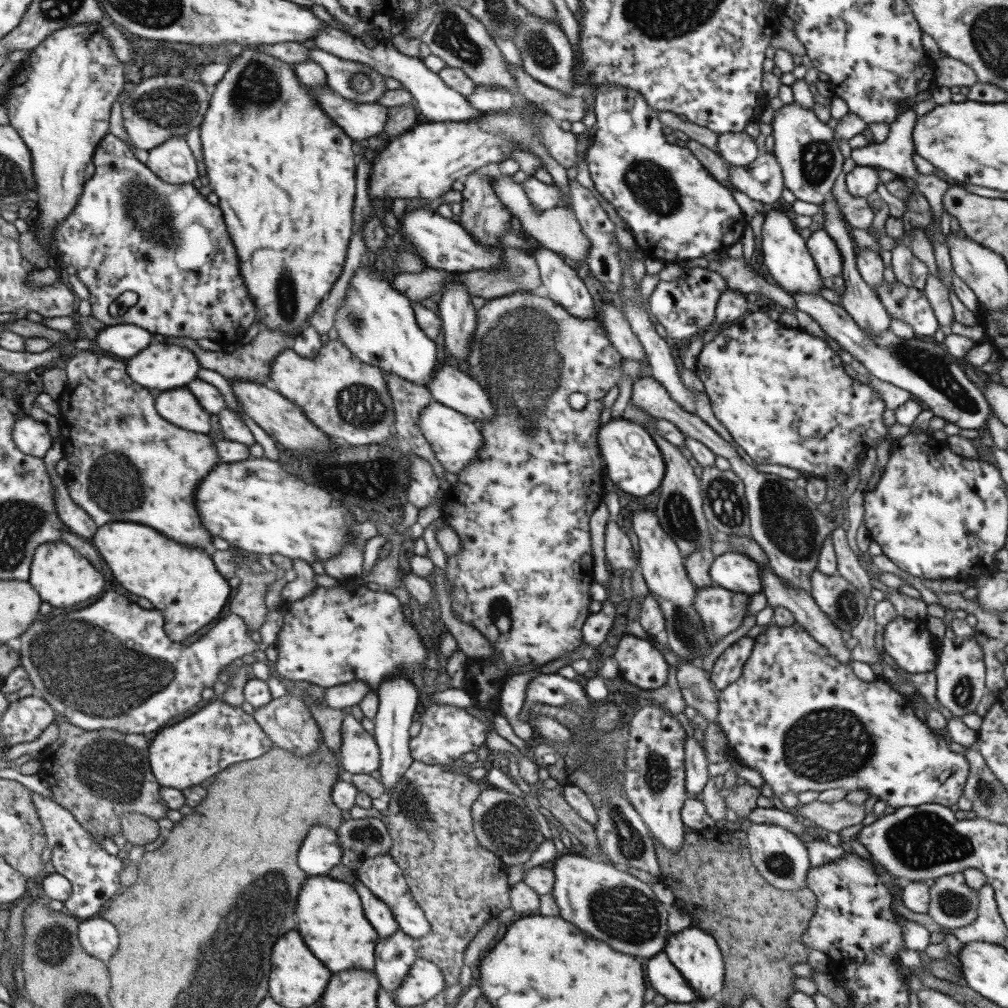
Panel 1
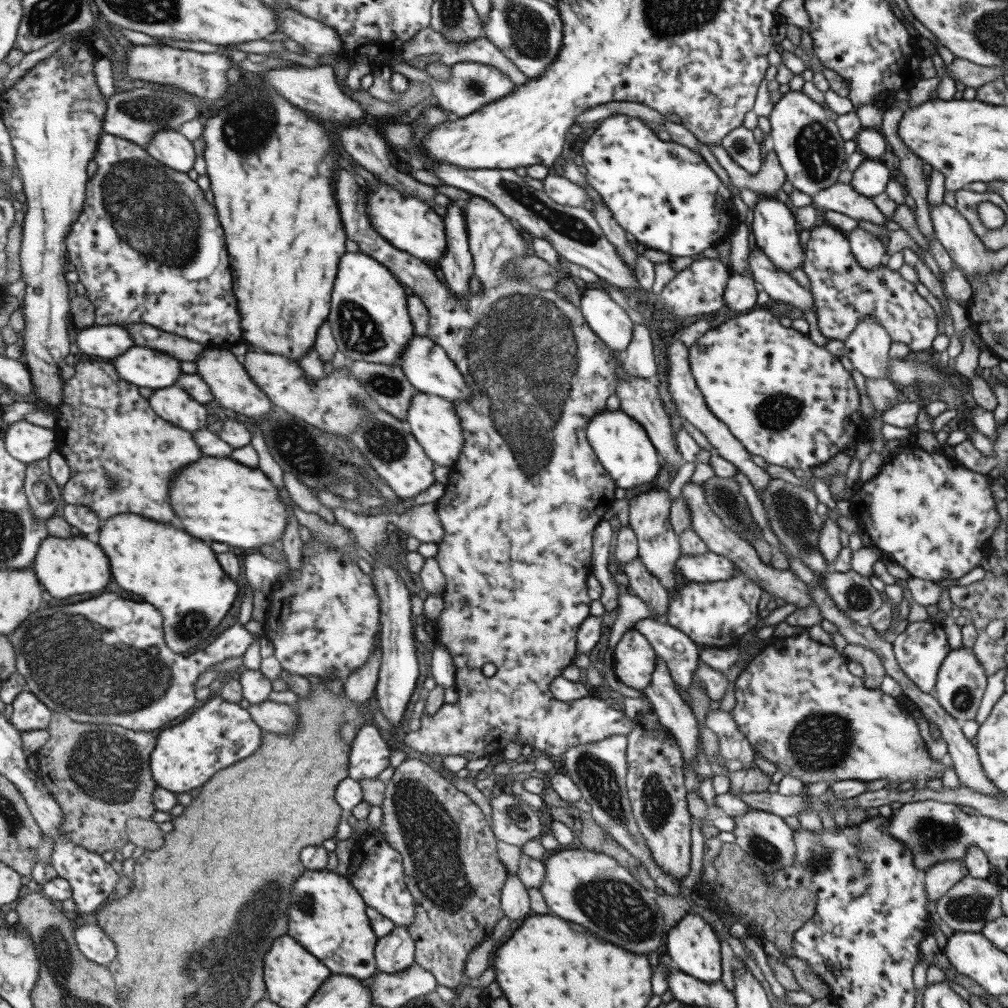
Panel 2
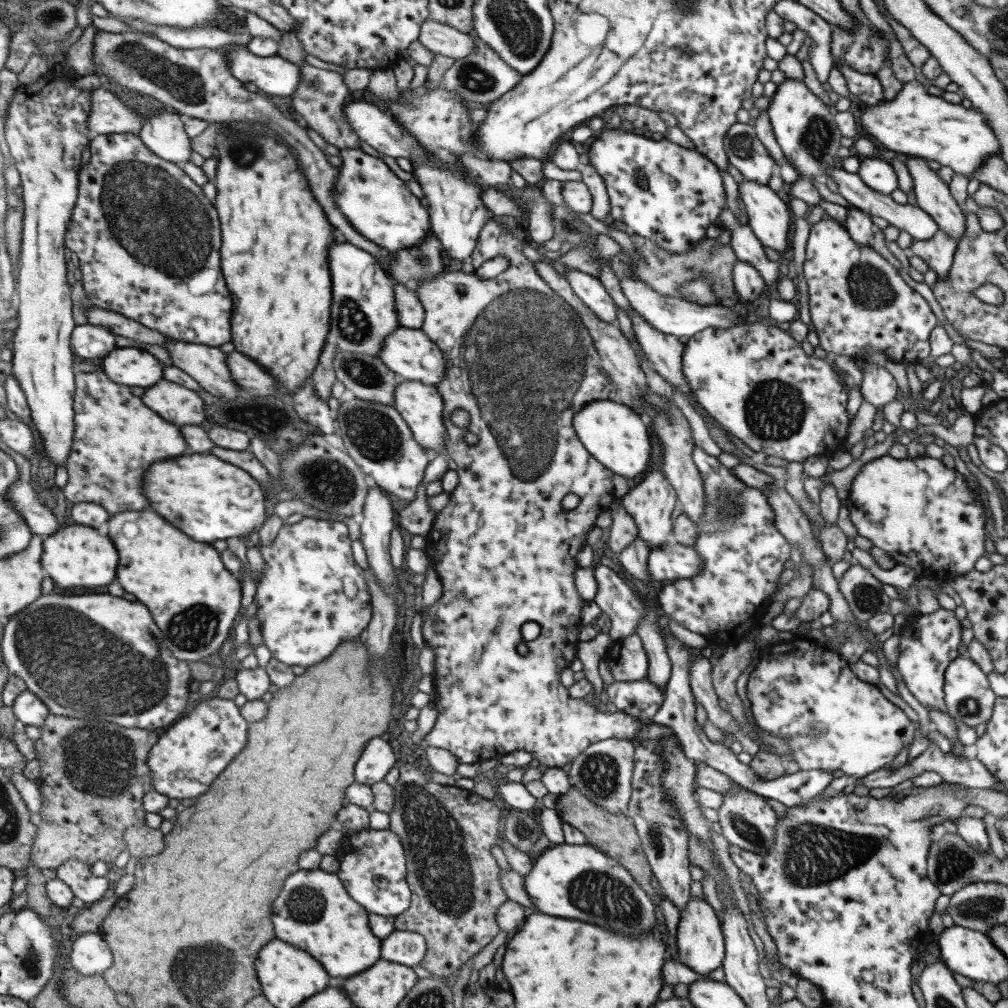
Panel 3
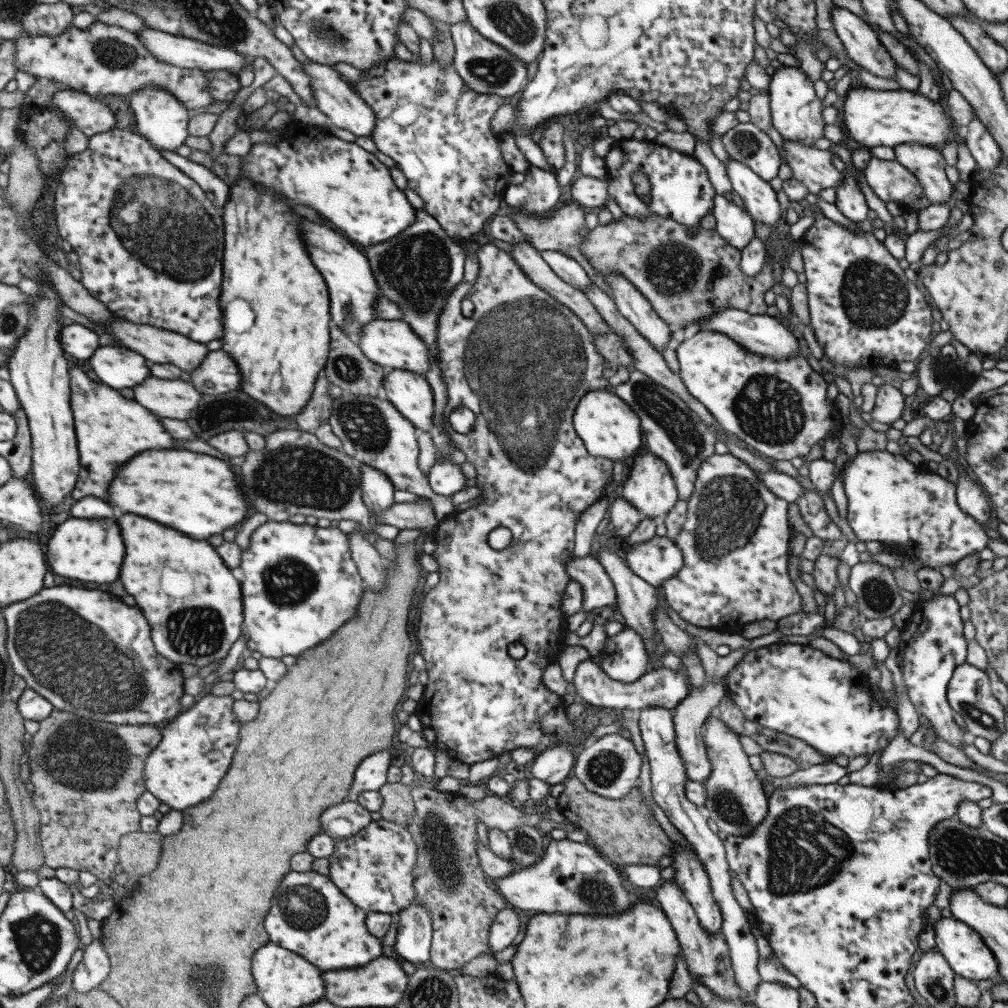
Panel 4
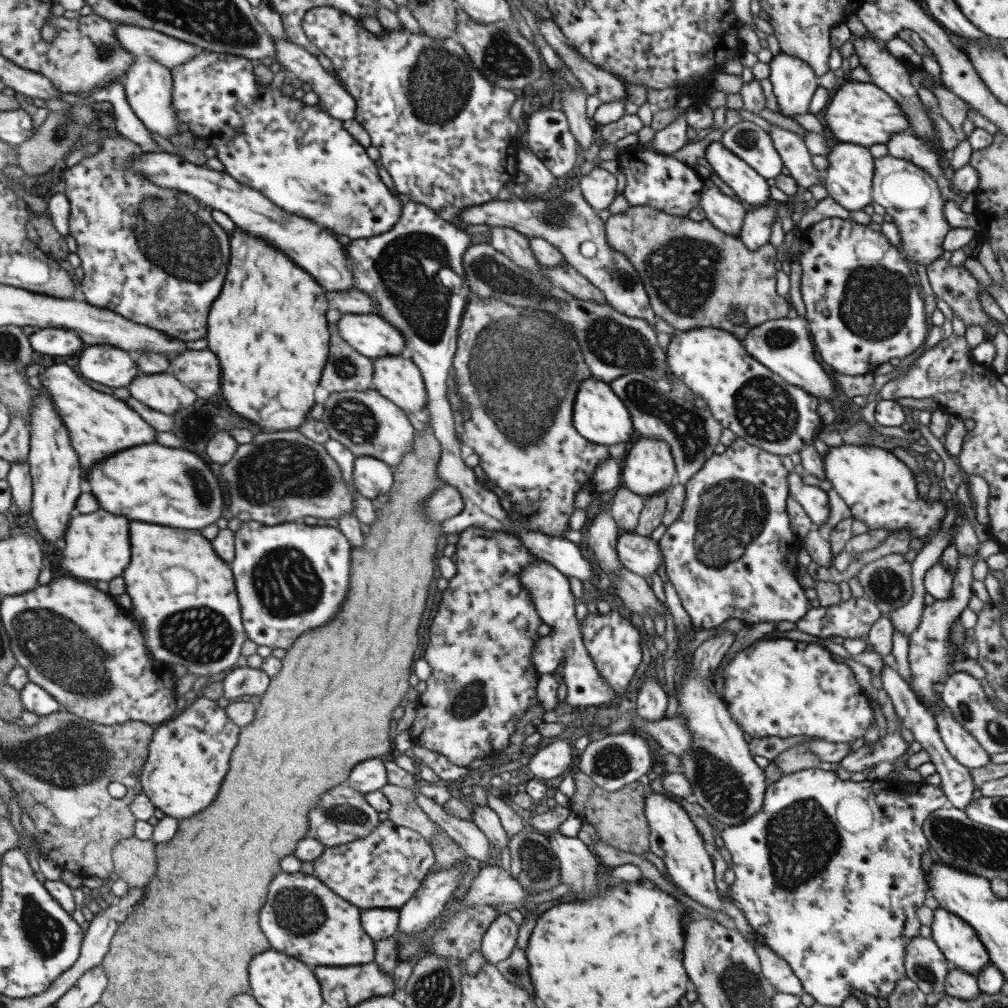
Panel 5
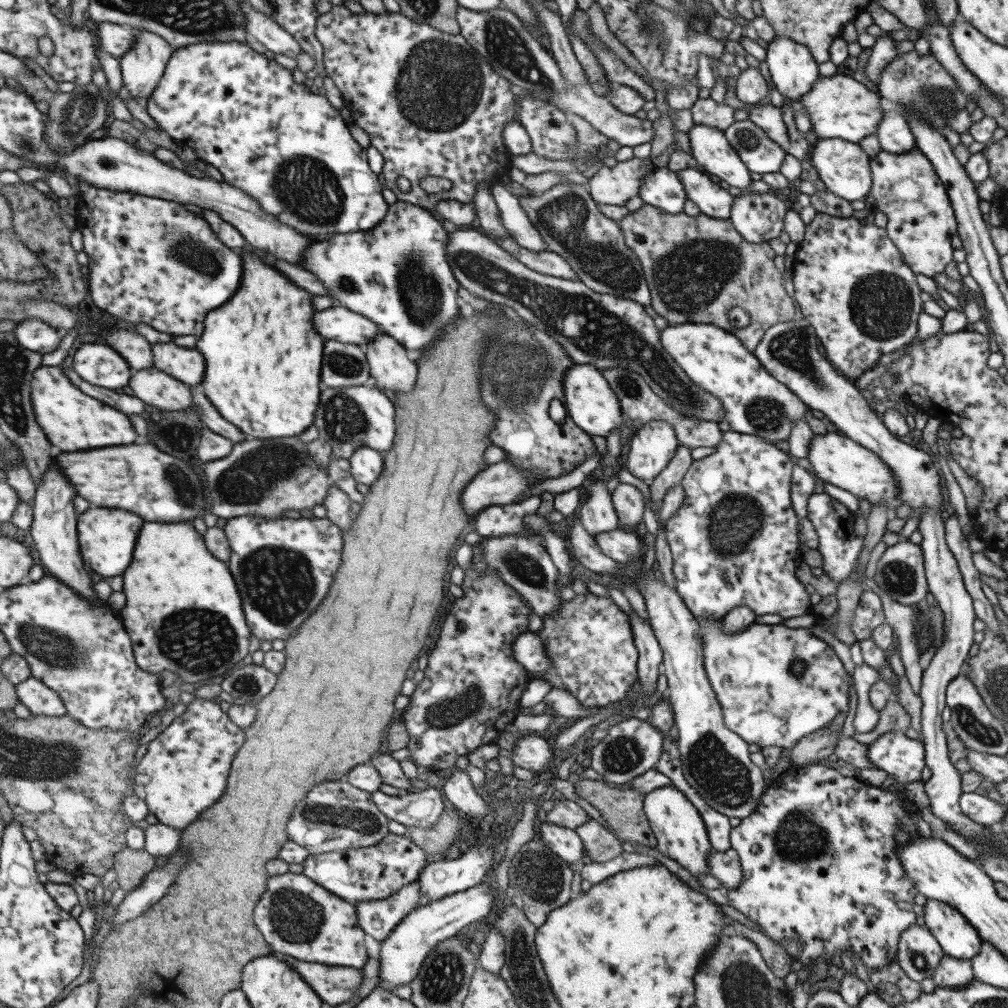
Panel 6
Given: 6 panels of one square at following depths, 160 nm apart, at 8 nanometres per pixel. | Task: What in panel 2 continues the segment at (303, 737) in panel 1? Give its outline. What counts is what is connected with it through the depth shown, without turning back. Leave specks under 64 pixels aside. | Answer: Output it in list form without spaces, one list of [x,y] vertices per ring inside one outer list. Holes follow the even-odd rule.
[[[267,700],[250,704],[246,711],[261,731],[285,734],[296,727],[297,715],[292,705]]]

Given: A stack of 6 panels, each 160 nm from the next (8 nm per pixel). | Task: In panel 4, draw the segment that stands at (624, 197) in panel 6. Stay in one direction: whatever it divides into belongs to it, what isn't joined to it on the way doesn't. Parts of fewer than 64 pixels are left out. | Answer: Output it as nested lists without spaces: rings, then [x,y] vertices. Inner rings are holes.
[[[582,175],[575,181],[571,182],[570,193],[571,201],[577,206],[582,206],[583,208],[597,208],[603,206],[605,201],[607,201],[607,177],[605,179],[600,179],[599,177],[593,177],[588,175]]]

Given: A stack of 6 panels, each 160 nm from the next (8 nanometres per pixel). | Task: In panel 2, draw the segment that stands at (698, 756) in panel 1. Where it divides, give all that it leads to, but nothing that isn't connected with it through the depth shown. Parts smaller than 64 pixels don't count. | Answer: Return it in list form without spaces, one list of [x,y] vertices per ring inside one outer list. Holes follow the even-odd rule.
[[[657,657],[653,674],[651,674],[651,682],[647,684],[647,688],[642,691],[652,706],[652,712],[657,715],[659,724],[664,726],[672,734],[674,741],[677,743],[683,764],[688,766],[688,769],[694,772],[694,756],[696,755],[696,742],[699,741],[697,732],[697,720],[693,713],[679,694],[675,691],[674,683],[668,674],[668,670],[664,661]]]

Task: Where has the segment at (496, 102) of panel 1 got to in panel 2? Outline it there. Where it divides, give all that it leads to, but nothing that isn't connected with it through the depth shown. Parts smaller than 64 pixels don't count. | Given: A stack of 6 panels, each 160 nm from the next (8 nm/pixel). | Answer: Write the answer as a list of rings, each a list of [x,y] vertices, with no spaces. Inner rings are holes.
[[[459,62],[451,65],[450,68],[451,78],[449,78],[447,82],[435,81],[424,72],[414,69],[410,67],[410,65],[404,63],[392,65],[392,67],[390,67],[390,72],[401,74],[409,82],[423,82],[427,84],[429,88],[431,88],[432,95],[437,99],[437,107],[442,111],[449,111],[454,116],[457,115],[458,117],[466,117],[485,106],[485,104],[495,102],[495,100],[499,100],[515,90],[511,80],[491,65],[475,62]]]

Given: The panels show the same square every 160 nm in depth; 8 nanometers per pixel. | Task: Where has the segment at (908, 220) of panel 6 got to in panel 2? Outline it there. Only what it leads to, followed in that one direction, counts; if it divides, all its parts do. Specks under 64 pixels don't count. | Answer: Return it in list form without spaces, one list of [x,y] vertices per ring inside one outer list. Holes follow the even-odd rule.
[[[867,158],[851,173],[849,186],[861,196],[871,198],[885,190],[893,174],[888,161]]]

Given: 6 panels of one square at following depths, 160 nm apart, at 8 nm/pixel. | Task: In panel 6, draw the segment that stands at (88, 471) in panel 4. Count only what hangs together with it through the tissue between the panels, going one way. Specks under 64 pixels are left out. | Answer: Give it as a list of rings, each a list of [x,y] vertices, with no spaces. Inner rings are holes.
[[[39,365],[34,368],[30,380],[30,399],[36,422],[45,438],[63,452],[77,452],[101,446],[131,444],[135,438],[133,428],[125,414],[101,404],[95,398],[85,396],[69,384],[59,366]]]

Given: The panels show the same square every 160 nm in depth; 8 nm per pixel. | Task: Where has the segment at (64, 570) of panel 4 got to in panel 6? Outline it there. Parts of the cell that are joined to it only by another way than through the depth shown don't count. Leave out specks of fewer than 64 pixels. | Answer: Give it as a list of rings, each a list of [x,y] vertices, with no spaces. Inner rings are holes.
[[[91,506],[76,515],[81,560],[84,560],[85,568],[107,581],[109,581],[109,576],[121,574],[131,562],[131,552],[133,552],[135,538],[141,526],[143,526],[143,520],[137,514],[117,510],[117,508],[93,508]]]

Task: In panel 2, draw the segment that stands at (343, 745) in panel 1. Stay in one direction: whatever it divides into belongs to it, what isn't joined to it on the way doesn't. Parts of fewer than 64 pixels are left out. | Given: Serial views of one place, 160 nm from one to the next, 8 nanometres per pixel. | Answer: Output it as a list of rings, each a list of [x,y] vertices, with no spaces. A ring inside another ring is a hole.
[[[373,723],[364,724],[351,741],[347,763],[348,777],[353,780],[375,779],[376,776],[388,766],[390,746],[386,743],[385,734]]]

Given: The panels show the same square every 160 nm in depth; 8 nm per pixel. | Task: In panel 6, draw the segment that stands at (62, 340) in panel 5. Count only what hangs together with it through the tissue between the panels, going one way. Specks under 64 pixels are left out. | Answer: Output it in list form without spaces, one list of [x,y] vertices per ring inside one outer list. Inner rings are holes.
[[[37,319],[20,321],[13,331],[26,350],[39,355],[55,351],[61,340],[60,332]]]

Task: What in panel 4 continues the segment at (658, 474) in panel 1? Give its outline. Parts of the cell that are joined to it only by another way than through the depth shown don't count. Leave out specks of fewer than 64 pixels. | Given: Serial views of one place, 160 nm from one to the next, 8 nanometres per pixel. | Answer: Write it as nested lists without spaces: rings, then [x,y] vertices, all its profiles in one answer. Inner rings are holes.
[[[605,389],[590,390],[583,394],[572,414],[572,427],[591,456],[622,463],[640,452],[642,432],[639,418],[617,395]]]

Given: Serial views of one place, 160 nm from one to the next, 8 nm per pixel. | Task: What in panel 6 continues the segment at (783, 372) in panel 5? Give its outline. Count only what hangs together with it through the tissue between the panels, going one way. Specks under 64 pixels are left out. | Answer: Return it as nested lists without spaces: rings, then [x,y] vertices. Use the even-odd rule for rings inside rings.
[[[804,318],[791,319],[769,327],[752,354],[777,382],[786,386],[808,409],[822,412],[824,421],[830,428],[876,454],[891,471],[896,484],[898,504],[905,504],[915,514],[919,514],[916,529],[922,536],[920,550],[927,592],[935,597],[935,603],[943,614],[944,630],[942,643],[932,653],[922,672],[921,687],[917,693],[922,702],[920,724],[924,766],[930,770],[930,777],[924,782],[924,791],[929,800],[931,814],[941,818],[949,829],[957,831],[963,838],[982,838],[984,827],[969,820],[958,805],[958,798],[962,793],[959,789],[960,774],[948,759],[945,735],[941,728],[941,710],[946,705],[944,693],[949,682],[959,675],[959,668],[967,659],[975,616],[971,598],[965,592],[955,558],[945,544],[944,521],[939,516],[939,505],[942,503],[939,475],[929,455],[916,449],[914,443],[908,445],[891,434],[869,407],[869,396],[862,395],[852,380],[840,374],[827,359],[819,355],[820,344],[817,339],[813,327]]]

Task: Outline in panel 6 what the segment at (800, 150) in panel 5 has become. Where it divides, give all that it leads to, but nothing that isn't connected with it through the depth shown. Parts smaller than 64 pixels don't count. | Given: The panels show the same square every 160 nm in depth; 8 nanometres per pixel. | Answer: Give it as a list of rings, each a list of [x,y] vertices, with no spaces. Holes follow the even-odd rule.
[[[745,104],[744,111],[748,113],[750,122],[761,128],[771,142],[775,142],[781,150],[786,151],[789,140],[779,109],[771,104],[763,104],[763,106],[748,106]]]

